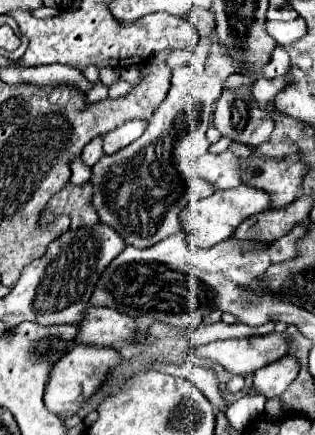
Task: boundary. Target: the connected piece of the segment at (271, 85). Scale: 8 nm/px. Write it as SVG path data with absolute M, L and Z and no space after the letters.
M280 76L280 78L274 78L274 80L268 80L268 78L260 78L252 84L252 90L254 90L254 98L258 98L258 102L262 104L262 108L266 108L272 116L278 118L278 112L274 112L274 96L286 86L286 76Z

